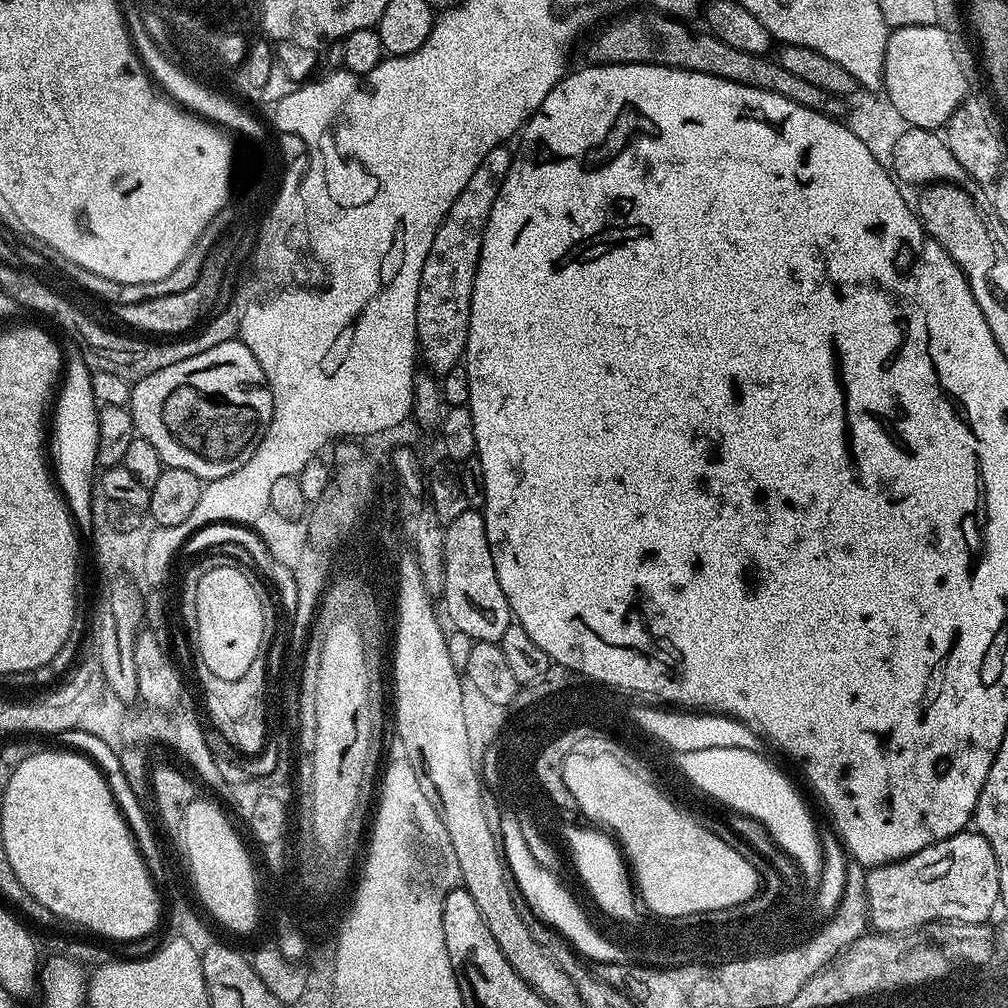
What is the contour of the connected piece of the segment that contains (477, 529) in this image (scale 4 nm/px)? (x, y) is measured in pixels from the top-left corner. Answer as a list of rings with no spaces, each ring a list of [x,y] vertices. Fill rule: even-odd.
[[[469,510],[458,514],[458,518],[446,525],[444,536],[444,612],[462,635],[469,636],[469,641],[485,640],[495,644],[502,634],[506,634],[506,626],[514,623],[514,617],[506,594],[502,594],[502,586],[498,586],[498,574],[494,574],[494,558],[490,558],[483,511]]]

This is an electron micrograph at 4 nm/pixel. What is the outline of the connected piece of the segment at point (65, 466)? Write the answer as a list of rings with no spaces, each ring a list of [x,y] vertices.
[[[69,348],[64,360],[58,395],[54,400],[56,417],[53,420],[51,417],[50,420],[50,460],[54,465],[54,479],[64,499],[68,501],[68,510],[72,513],[77,529],[88,530],[92,526],[91,490],[98,472],[98,405],[94,398],[91,368],[82,358],[80,348]]]

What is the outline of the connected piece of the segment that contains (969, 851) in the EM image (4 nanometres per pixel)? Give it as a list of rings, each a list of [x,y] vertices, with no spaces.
[[[965,830],[918,850],[904,860],[877,864],[865,878],[866,916],[877,933],[910,932],[936,921],[982,924],[1000,904],[998,862],[990,842],[975,830]]]

